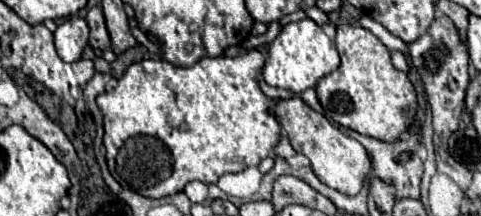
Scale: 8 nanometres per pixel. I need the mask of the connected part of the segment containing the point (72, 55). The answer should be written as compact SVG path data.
M66 19L58 23L54 33L56 51L62 61L74 63L82 57L82 51L88 43L88 25L84 19Z

